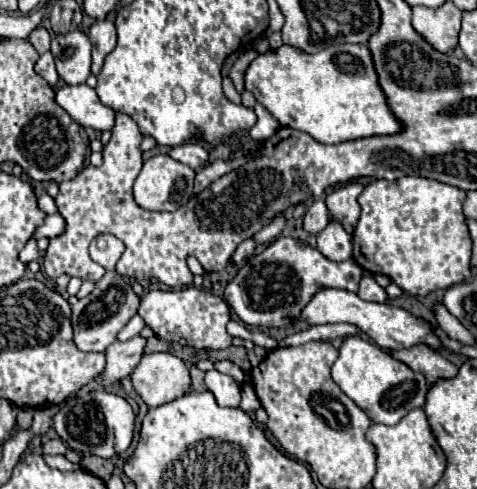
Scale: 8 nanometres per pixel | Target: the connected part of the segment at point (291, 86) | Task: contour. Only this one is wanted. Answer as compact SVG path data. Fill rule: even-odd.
M332 44L316 54L282 46L278 52L260 54L248 66L244 82L246 90L250 90L282 126L308 132L322 144L396 134L402 130L400 120L390 110L378 84L368 46Z

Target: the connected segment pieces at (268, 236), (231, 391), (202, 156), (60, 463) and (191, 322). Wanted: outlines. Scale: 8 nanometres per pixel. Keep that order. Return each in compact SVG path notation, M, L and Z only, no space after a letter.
M278 214L266 228L262 228L262 230L254 236L254 240L258 240L258 244L266 244L266 242L274 240L274 238L282 232L284 226L286 226L286 214Z
M216 370L206 372L206 388L216 396L220 406L238 406L240 404L240 384L226 374Z
M186 142L186 144L174 146L174 148L170 148L168 154L174 160L178 160L178 162L182 162L182 164L194 168L194 170L202 168L208 162L208 158L210 158L208 150L202 144L198 144L198 142Z
M44 456L44 462L56 470L80 470L78 464L68 462L64 456Z
M194 286L184 290L152 290L142 298L138 314L146 320L146 326L166 342L212 350L222 350L232 344L232 336L226 332L230 308L224 298L214 296L210 290L198 290Z

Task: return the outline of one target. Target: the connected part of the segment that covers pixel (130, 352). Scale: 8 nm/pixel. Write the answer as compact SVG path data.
M134 336L134 338L126 340L126 342L114 342L106 350L106 368L104 368L102 376L92 380L76 396L82 396L82 394L92 392L96 388L110 386L110 384L118 382L120 378L130 376L130 372L138 366L140 358L144 356L144 346L146 346L146 338L142 338L142 336Z

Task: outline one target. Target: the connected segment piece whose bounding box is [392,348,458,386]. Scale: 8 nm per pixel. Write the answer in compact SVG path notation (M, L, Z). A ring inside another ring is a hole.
M408 348L408 350L398 350L392 352L394 358L402 360L408 364L412 370L422 372L426 376L426 382L434 386L438 380L454 378L458 374L458 366L446 360L438 352L430 352L430 348Z

